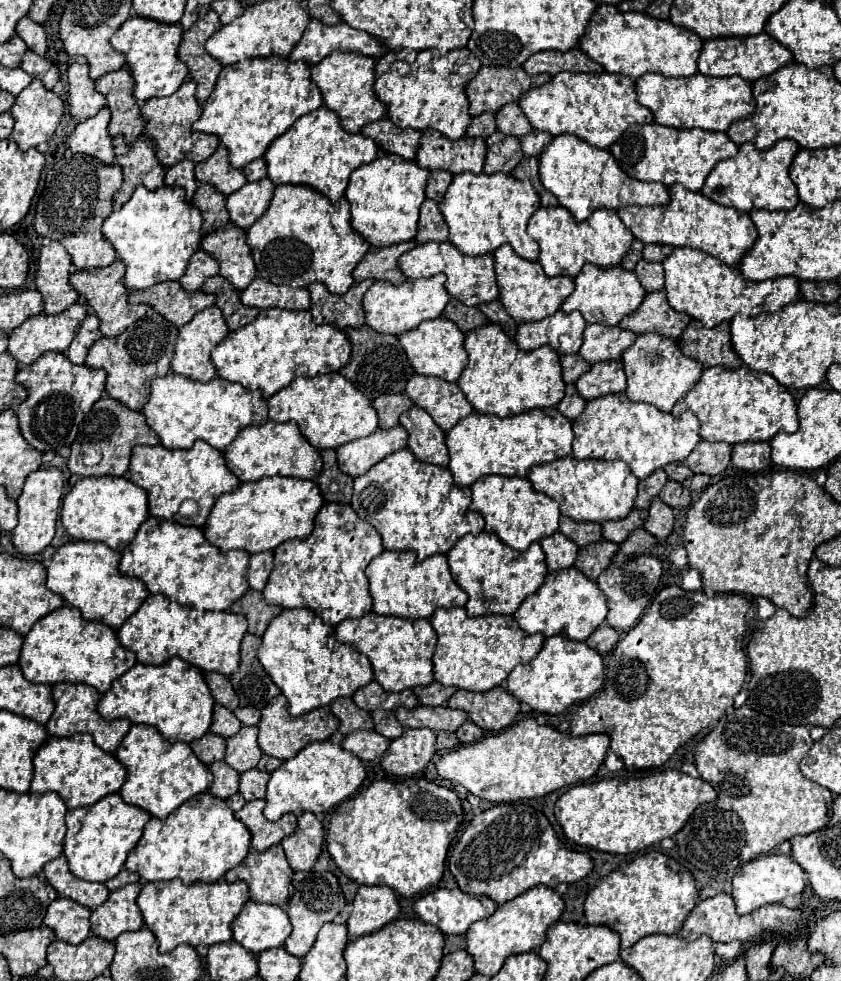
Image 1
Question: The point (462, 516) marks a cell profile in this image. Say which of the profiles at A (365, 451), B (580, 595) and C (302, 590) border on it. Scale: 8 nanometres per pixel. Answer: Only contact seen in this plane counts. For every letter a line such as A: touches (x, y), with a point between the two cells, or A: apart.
A: touches (379, 461)
B: apart
C: touches (368, 523)

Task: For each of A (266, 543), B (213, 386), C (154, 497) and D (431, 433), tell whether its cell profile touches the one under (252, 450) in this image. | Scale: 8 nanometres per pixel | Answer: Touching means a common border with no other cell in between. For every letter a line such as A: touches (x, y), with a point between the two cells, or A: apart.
A: touches (279, 475)
B: touches (241, 430)
C: touches (229, 468)
D: apart

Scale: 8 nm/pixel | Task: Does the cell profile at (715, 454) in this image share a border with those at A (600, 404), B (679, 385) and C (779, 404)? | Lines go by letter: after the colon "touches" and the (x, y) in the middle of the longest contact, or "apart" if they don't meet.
A: touches (692, 449)
B: apart
C: touches (716, 441)

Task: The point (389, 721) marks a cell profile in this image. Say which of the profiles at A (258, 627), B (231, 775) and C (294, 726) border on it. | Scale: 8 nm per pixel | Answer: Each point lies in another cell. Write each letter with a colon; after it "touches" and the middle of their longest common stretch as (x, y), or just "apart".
A: apart
B: apart
C: apart

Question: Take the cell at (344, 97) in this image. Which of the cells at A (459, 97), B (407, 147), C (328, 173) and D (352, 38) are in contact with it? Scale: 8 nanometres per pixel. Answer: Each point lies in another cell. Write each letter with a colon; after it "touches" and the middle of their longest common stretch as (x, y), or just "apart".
A: touches (374, 91)
B: touches (371, 122)
C: touches (339, 120)
D: touches (345, 52)

